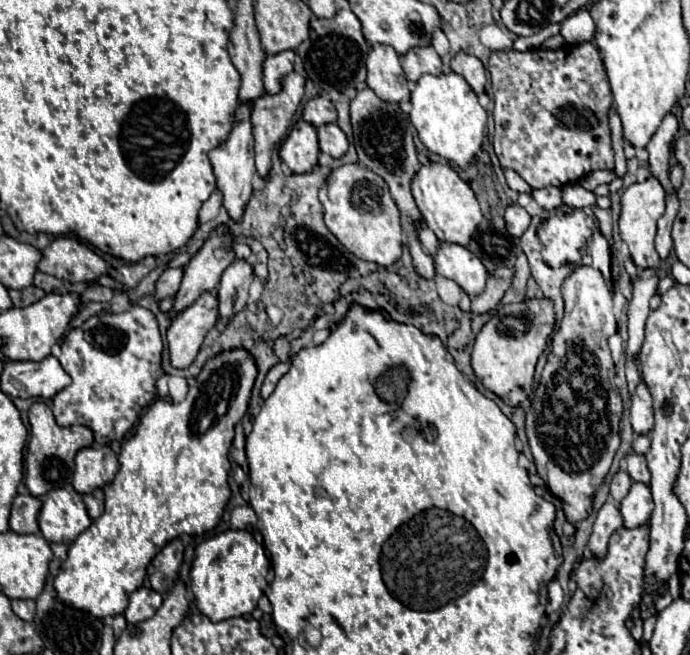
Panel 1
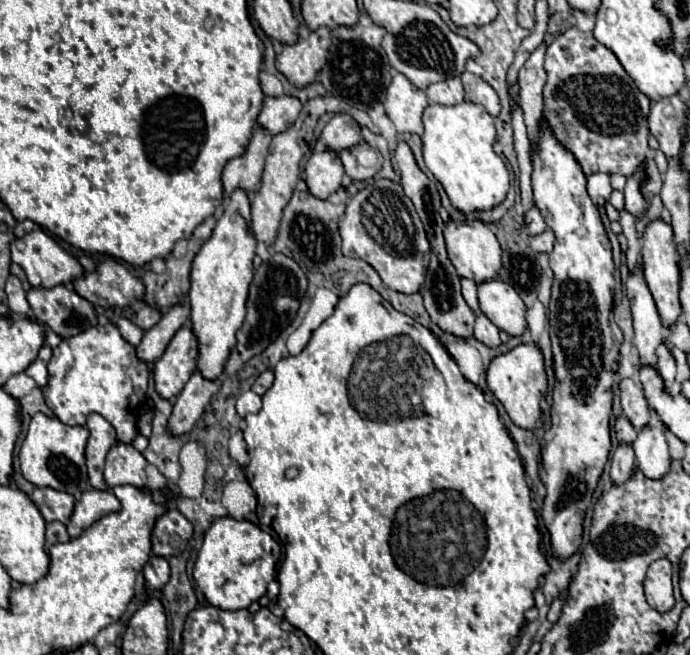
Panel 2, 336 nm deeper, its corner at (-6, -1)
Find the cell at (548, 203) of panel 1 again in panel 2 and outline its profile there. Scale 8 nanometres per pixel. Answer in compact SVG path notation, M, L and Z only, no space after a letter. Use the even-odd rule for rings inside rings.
M545 230L539 236L531 238L531 250L535 250L535 252L551 252L553 242L555 242L555 234L551 234L551 230Z

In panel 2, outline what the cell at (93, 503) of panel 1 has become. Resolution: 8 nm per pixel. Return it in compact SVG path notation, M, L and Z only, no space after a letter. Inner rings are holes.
M123 442L115 444L109 450L107 464L105 464L107 488L115 488L115 486L121 486L121 484L145 488L147 486L145 466L147 466L147 460L131 444L123 444Z

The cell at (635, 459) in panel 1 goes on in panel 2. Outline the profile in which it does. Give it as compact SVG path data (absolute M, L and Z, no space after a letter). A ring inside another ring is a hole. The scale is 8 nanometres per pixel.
M621 380L621 406L625 418L633 424L635 430L643 430L643 426L649 424L651 408L647 406L647 398L643 394L643 388L637 380Z

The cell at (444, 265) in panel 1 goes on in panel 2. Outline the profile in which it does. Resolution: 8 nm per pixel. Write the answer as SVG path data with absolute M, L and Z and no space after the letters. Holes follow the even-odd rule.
M487 280L477 284L477 300L481 312L507 334L517 336L525 330L525 304L515 288L501 280Z

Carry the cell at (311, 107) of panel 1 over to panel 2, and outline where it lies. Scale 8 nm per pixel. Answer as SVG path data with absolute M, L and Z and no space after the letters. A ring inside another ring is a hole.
M335 114L323 128L321 132L321 140L327 148L331 150L343 150L343 148L351 148L357 142L361 142L361 132L359 132L359 124L347 116L347 114Z

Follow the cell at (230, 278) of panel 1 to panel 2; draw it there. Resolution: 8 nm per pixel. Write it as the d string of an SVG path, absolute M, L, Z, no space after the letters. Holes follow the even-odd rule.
M199 370L193 372L193 376L173 402L173 414L169 420L171 432L175 436L189 432L199 422L203 412L209 408L211 398L219 392L219 388L221 388L221 378L207 380L203 378L203 374L199 374Z

